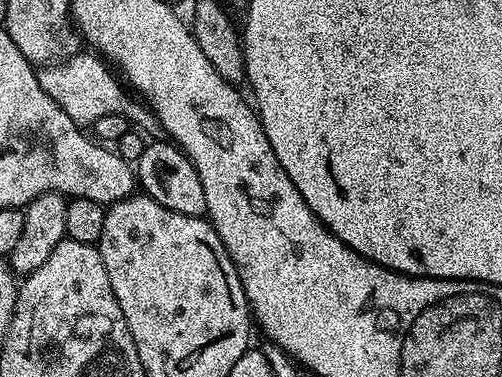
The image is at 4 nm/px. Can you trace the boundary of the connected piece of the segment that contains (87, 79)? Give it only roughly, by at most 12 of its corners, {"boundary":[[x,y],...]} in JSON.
{"boundary":[[79,53],[38,71],[40,89],[93,128],[116,113],[147,140],[163,134],[158,116],[105,59]]}

